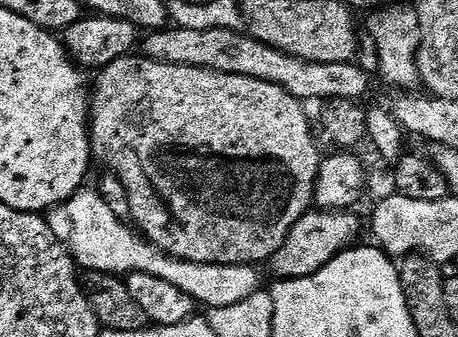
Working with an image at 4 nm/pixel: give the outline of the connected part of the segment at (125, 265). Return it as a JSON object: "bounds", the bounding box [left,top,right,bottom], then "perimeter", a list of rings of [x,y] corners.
{"bounds":[47,188,262,308],"perimeter":[[[82,188],[65,201],[62,206],[55,206],[48,211],[47,221],[51,232],[68,248],[74,262],[82,271],[98,270],[99,272],[128,276],[134,272],[159,276],[159,280],[168,280],[177,288],[183,288],[194,303],[205,305],[205,308],[239,304],[247,296],[262,289],[261,274],[256,265],[240,266],[239,264],[205,264],[191,260],[179,260],[165,254],[142,236],[128,221],[111,210],[111,204],[99,196],[95,188]]]}

